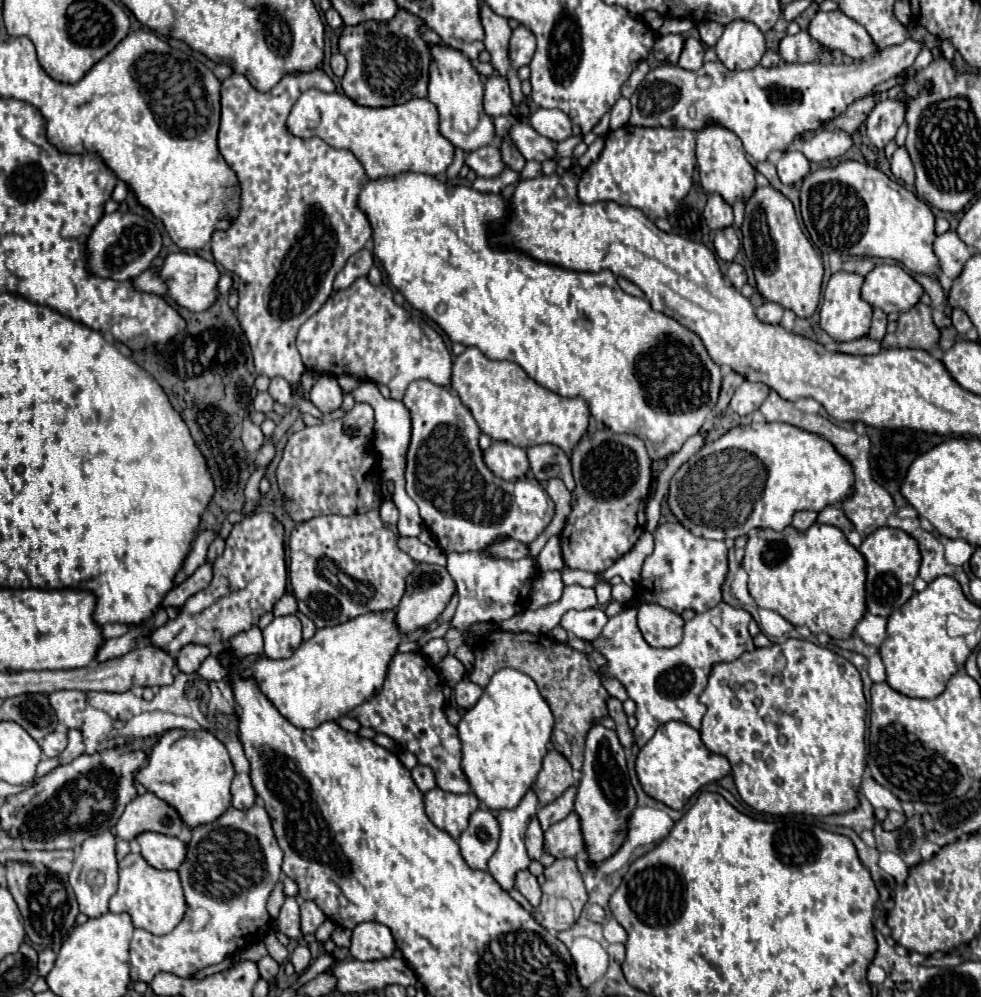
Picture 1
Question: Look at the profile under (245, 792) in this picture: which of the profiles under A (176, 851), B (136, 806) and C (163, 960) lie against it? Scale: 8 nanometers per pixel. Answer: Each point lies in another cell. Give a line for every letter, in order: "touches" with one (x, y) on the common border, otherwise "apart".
A: apart
B: apart
C: touches (243, 809)

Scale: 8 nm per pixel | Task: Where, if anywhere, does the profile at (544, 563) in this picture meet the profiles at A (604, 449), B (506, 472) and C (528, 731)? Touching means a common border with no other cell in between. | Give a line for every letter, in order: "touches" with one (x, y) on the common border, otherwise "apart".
A: touches (561, 550)
B: apart
C: apart

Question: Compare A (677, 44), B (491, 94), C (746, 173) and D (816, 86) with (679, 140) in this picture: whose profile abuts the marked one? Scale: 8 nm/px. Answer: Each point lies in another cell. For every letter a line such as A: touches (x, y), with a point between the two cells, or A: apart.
A: apart
B: apart
C: touches (695, 153)
D: touches (662, 126)

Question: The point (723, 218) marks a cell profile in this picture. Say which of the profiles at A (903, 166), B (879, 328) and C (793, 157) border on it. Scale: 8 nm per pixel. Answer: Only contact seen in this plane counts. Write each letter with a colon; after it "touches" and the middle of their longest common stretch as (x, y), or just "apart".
A: apart
B: apart
C: apart

